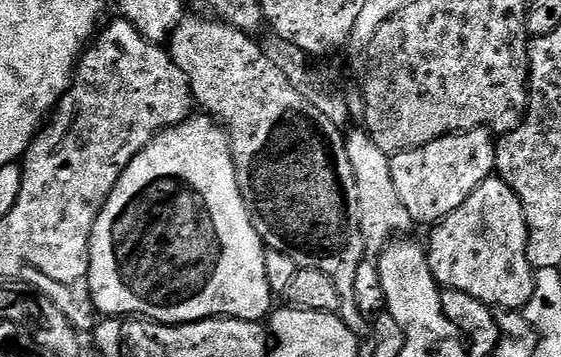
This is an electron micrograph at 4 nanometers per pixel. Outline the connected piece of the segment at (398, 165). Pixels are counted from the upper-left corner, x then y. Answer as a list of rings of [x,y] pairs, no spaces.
[[[475,128],[472,132],[442,136],[408,152],[394,153],[391,156],[393,186],[397,186],[397,194],[401,194],[401,202],[405,202],[412,221],[416,225],[434,226],[453,214],[495,172],[496,143],[496,137],[487,129]]]

